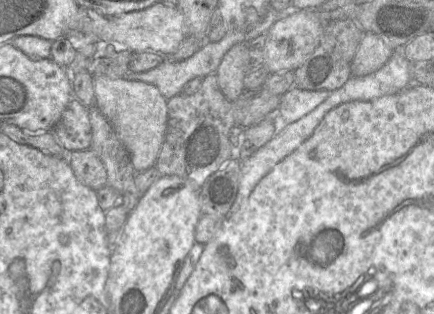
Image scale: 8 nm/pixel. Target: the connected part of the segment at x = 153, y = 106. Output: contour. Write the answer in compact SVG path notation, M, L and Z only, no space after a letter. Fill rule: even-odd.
M95 76L95 105L107 118L119 140L129 152L132 165L140 172L156 163L167 129L167 100L152 84L128 80Z

